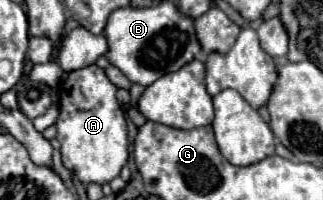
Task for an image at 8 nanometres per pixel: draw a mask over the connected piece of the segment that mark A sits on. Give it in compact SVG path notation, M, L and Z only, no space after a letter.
M87 66L69 74L59 88L57 140L61 144L63 166L71 170L83 184L109 184L119 176L129 158L125 112L115 98L117 86L109 82L103 68Z

